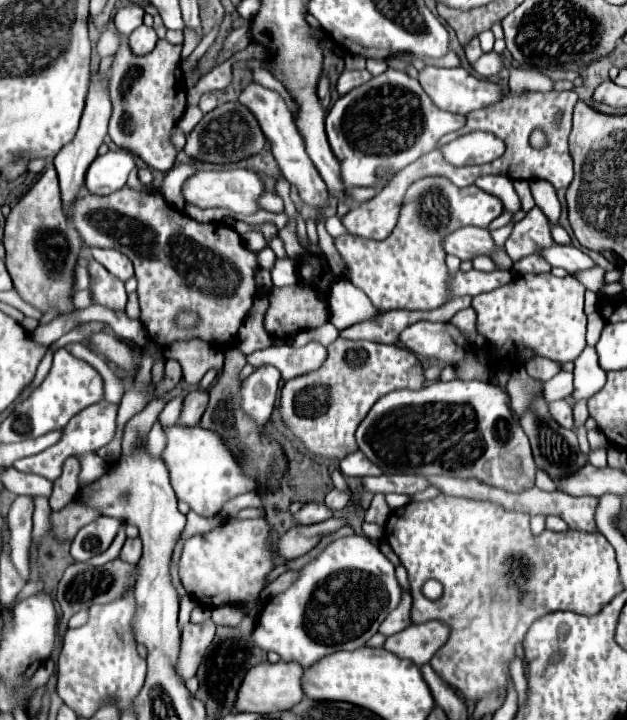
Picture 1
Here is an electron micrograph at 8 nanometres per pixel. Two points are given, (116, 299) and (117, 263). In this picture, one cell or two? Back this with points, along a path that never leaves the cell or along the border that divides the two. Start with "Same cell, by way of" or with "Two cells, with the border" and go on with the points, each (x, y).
Two cells, with the border (89, 255), (96, 259), (98, 263), (101, 263), (115, 278), (118, 278), (120, 279), (120, 281), (125, 282)

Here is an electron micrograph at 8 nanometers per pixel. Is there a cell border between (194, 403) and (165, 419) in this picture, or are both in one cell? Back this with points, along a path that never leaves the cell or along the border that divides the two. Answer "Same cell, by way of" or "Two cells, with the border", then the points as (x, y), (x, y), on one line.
Two cells, with the border (177, 424), (182, 410), (184, 396)

